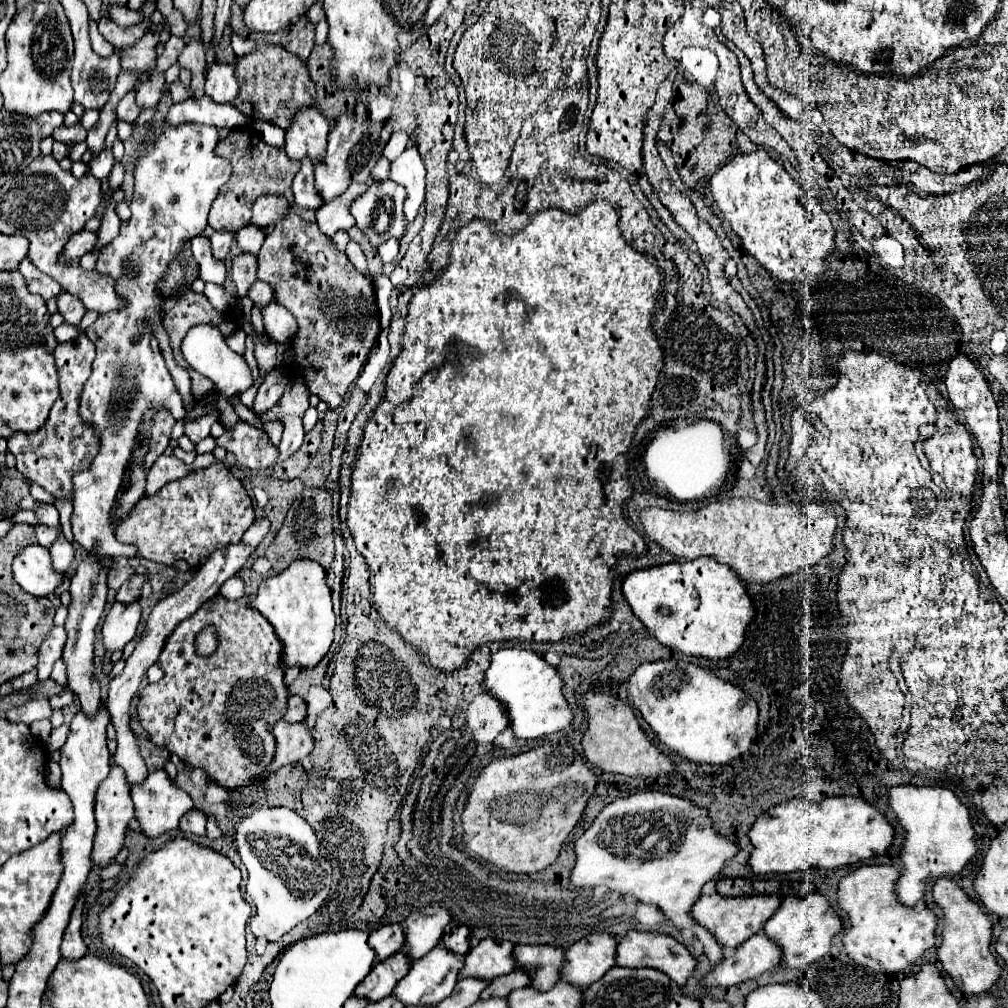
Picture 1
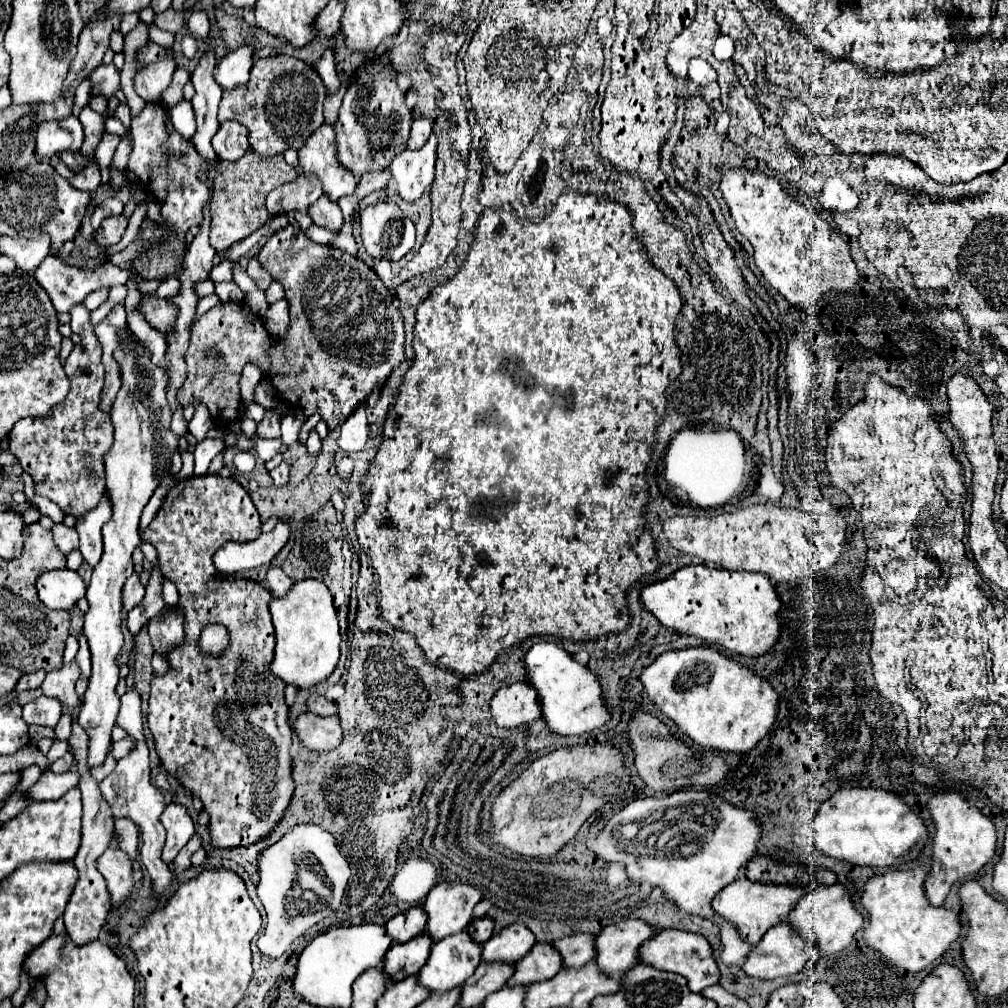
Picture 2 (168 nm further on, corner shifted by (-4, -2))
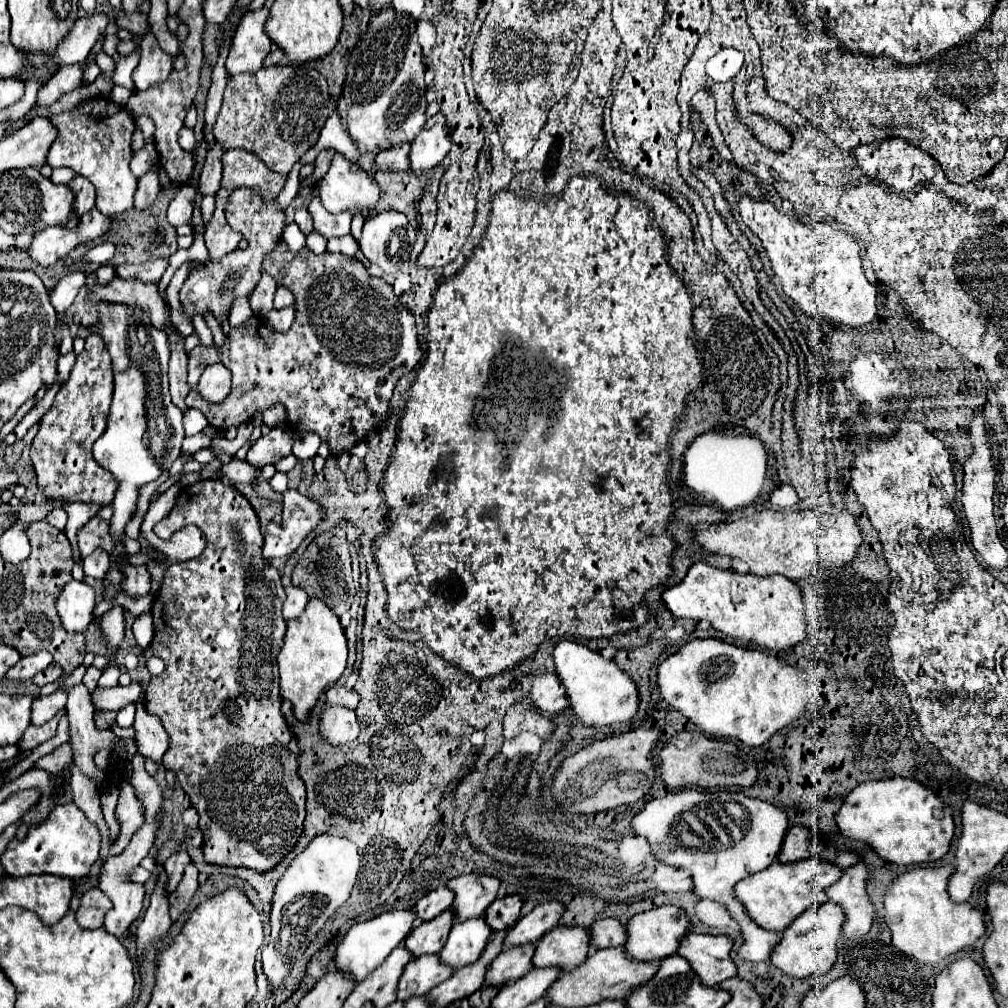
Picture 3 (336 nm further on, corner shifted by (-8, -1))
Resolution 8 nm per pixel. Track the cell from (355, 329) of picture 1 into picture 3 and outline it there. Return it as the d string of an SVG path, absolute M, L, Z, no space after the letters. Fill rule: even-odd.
M280 241L278 247L264 257L262 265L278 285L288 287L296 297L296 319L290 331L279 333L265 325L258 327L250 319L246 325L232 329L222 351L198 345L188 357L188 383L192 391L186 397L186 405L200 409L216 429L238 427L250 421L258 411L262 413L268 407L282 405L286 409L286 423L290 429L300 433L318 433L320 439L328 443L332 457L350 453L354 445L368 439L370 429L378 429L388 421L388 403L396 383L422 359L414 315L398 301L384 279L370 277L360 261L342 253L324 253L318 257L304 247L294 255L288 251L284 241ZM212 363L222 363L232 373L232 391L218 405L204 401L196 391L202 371Z

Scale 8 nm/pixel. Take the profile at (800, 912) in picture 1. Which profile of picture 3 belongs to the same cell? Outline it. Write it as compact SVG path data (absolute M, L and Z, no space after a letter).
M856 863L844 871L844 875L826 889L828 899L838 903L846 913L844 937L866 935L874 921L874 905L866 893L870 873L864 863Z

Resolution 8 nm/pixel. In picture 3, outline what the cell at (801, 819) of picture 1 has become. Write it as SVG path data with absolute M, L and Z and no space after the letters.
M906 777L868 781L858 785L844 799L840 811L836 813L836 823L842 835L870 843L882 859L898 865L920 865L938 861L950 851L954 819L952 815L936 819L934 809L940 805L940 797L926 785L920 785L920 781Z

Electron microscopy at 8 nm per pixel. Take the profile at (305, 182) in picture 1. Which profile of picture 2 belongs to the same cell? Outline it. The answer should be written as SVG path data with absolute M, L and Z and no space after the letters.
M322 194L308 210L310 218L314 220L316 226L322 226L322 228L328 228L328 230L340 230L342 224L344 224L344 218L342 218L342 212L338 208L336 202L332 202L326 194Z

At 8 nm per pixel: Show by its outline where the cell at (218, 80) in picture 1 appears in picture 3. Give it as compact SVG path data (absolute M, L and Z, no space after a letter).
M268 9L248 11L238 31L232 39L232 49L226 59L228 75L236 73L254 73L262 67L264 57L270 53L270 37L264 31L264 23L268 19Z

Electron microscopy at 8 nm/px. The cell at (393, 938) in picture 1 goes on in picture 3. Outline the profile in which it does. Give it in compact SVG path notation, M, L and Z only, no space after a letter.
M442 885L442 887L430 891L428 895L424 895L416 903L414 911L418 913L420 921L430 921L436 915L440 915L442 911L446 911L450 905L452 905L452 889L448 889L446 885Z

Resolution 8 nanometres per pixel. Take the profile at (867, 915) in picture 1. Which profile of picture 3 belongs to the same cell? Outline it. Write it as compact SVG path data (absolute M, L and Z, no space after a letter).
M954 865L910 869L892 883L884 897L886 923L892 931L892 943L902 953L922 963L944 961L948 955L974 945L986 933L984 917L972 903L954 903L948 897L948 877L952 873Z

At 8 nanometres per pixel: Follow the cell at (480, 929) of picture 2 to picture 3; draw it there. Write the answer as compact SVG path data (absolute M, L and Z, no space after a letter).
M506 895L496 899L490 909L486 911L486 923L494 929L510 929L518 919L520 919L520 911L524 907L524 897L520 895Z

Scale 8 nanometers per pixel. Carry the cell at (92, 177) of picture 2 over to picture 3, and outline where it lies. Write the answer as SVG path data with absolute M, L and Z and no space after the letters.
M70 181L66 183L74 191L74 213L80 217L94 207L94 185L90 181Z

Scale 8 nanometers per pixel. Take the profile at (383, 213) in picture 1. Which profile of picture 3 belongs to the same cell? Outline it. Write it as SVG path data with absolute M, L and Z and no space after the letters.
M382 211L364 223L360 237L360 251L370 263L380 265L386 273L396 273L410 257L416 241L414 227L404 213Z

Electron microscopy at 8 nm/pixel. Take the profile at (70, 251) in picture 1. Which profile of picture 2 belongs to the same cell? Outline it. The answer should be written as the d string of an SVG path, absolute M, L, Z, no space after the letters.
M112 216L112 218L106 218L100 228L96 230L96 244L98 246L112 246L112 244L118 244L124 230L126 230L128 222L122 218L122 216Z

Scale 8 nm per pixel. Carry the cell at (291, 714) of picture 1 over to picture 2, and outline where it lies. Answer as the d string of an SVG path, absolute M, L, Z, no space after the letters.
M318 694L308 696L306 710L316 714L316 716L332 716L332 714L336 714L336 706L332 702L328 702L324 696L318 696Z

